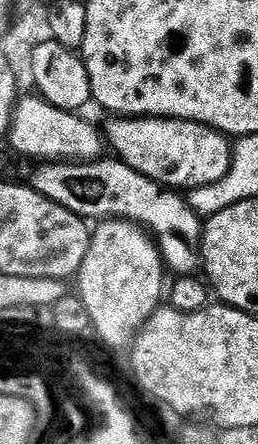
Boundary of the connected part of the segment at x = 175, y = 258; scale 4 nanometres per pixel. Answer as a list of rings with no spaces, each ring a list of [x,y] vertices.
[[[95,160],[92,162],[47,162],[39,165],[35,172],[32,185],[48,200],[60,204],[60,208],[68,208],[76,216],[87,220],[121,220],[132,222],[142,227],[154,239],[167,271],[175,270],[178,276],[194,276],[199,273],[202,263],[202,232],[203,219],[190,207],[189,201],[179,191],[162,186],[156,180],[148,180],[136,168],[121,160]]]

